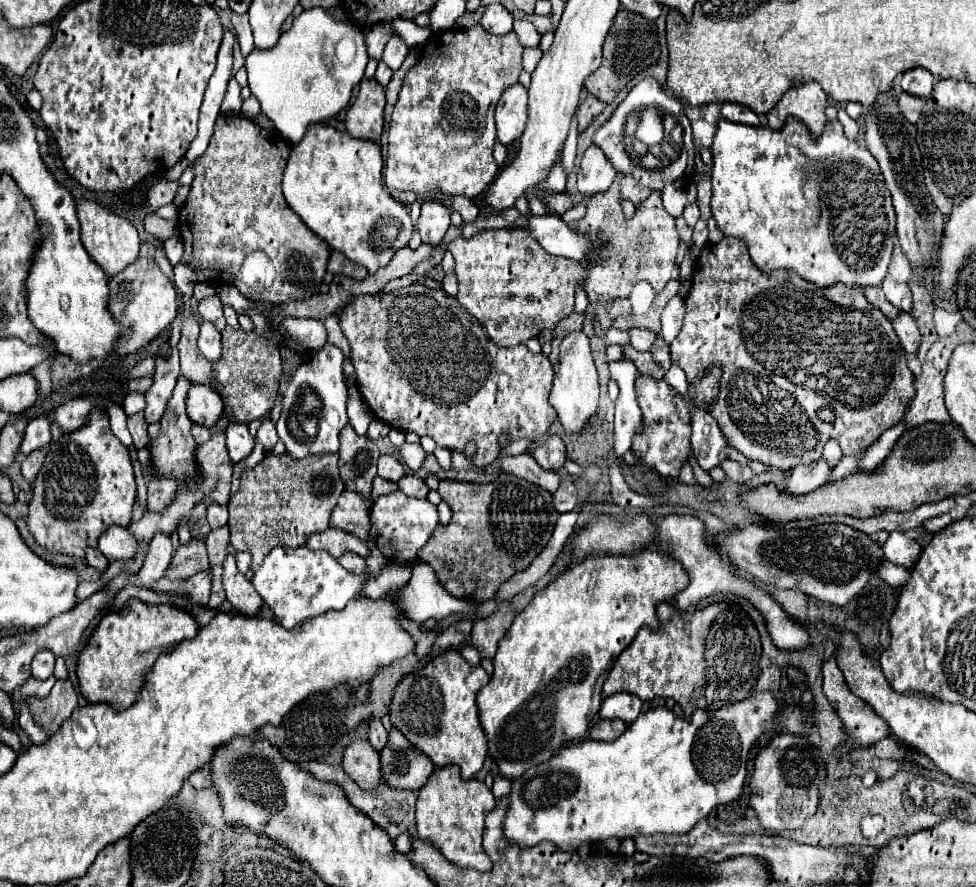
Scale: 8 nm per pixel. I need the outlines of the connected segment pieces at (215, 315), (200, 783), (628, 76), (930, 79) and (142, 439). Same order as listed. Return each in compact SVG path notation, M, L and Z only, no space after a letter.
M218 295L200 299L198 301L198 313L204 321L212 321L218 331L222 331L226 327L226 321L224 321L224 315L222 315L222 303L220 303Z
M208 767L200 769L198 773L192 773L188 777L188 781L196 787L196 789L202 789L202 787L212 787L212 771Z
M620 9L616 21L606 37L602 65L586 79L586 89L604 103L612 103L622 89L630 89L644 77L654 77L660 83L666 83L668 69L668 51L664 45L662 19L650 21L642 15L634 15L628 9Z
M916 67L916 69L910 69L902 75L902 81L900 81L900 87L902 91L914 95L914 97L920 97L920 99L928 99L930 93L932 93L932 87L934 87L934 75L922 67Z
M144 413L128 415L128 431L130 431L132 439L134 439L134 449L148 447L150 437L148 437L148 423L144 419Z

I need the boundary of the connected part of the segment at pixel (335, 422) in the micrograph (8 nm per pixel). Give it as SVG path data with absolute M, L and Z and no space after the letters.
M327 343L319 352L302 362L292 379L282 377L280 391L284 393L284 409L276 425L278 435L286 445L288 457L302 459L306 455L326 455L338 451L338 435L348 423L348 389L342 375L342 361L342 351Z

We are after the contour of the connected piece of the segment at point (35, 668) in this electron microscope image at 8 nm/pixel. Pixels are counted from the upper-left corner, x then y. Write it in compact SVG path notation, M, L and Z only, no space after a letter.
M38 651L30 663L30 669L32 669L32 677L48 679L54 671L54 653Z

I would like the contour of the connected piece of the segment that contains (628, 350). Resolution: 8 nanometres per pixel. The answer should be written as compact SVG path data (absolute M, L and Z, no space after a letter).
M626 345L626 347L624 347L624 353L636 363L636 367L638 367L638 371L640 371L642 375L650 375L650 377L654 377L654 379L662 379L662 377L666 375L662 367L654 361L654 357L652 357L650 351L640 353L640 351L636 351L634 347Z

